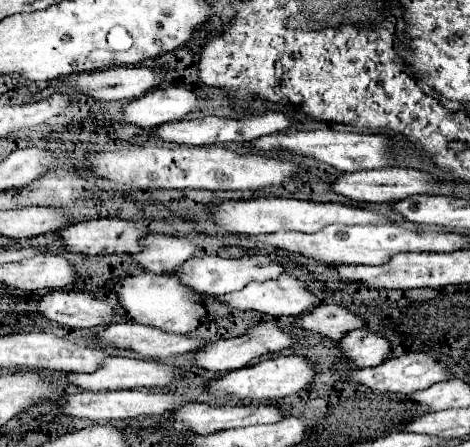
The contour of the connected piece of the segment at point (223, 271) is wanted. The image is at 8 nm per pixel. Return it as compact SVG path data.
M199 255L191 257L185 261L185 265L179 265L175 271L169 271L173 275L179 275L183 285L195 289L201 295L225 295L243 289L251 281L267 281L267 279L277 279L283 273L283 267L275 263L267 255L251 255L243 259L223 259L223 257L213 257L213 255Z

